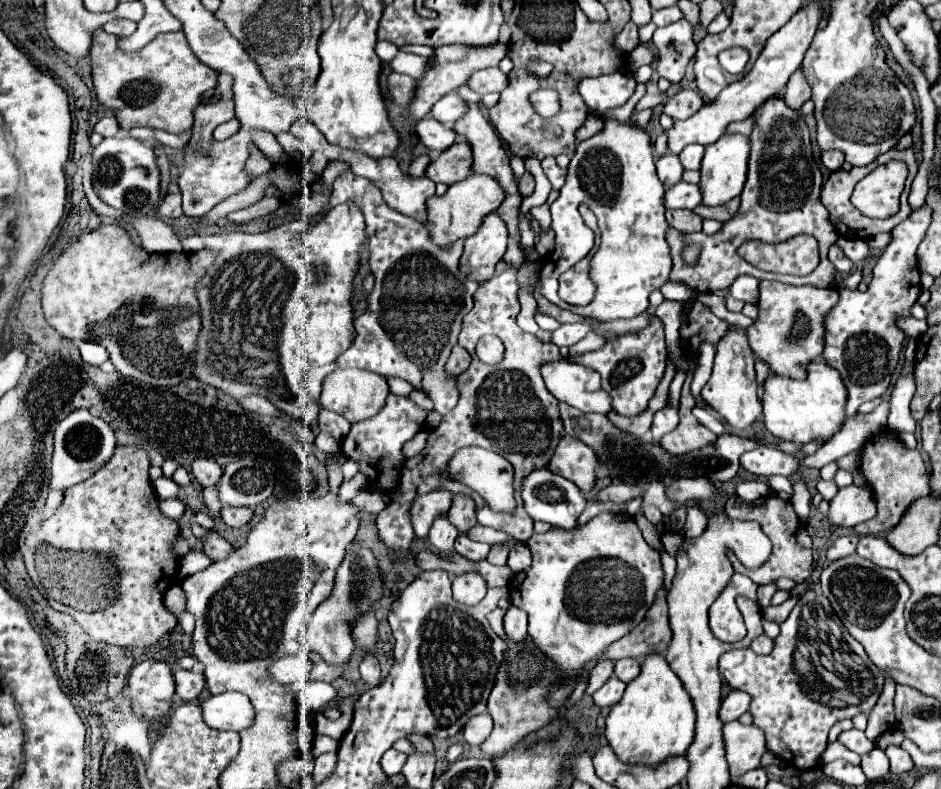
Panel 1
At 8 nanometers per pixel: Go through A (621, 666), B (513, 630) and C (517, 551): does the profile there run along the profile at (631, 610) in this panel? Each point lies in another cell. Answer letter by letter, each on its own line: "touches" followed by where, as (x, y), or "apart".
A: apart
B: touches (526, 613)
C: touches (531, 559)

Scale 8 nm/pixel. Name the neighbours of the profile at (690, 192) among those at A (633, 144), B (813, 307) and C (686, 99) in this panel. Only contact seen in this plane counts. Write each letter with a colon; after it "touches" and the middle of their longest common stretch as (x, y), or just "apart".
A: touches (662, 199)
B: apart
C: apart

